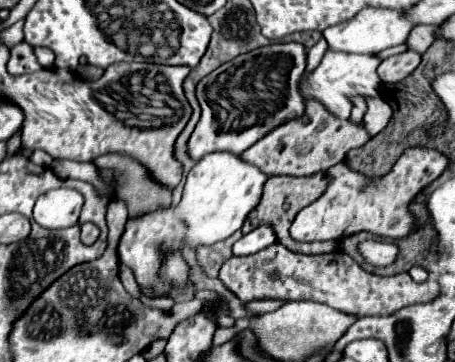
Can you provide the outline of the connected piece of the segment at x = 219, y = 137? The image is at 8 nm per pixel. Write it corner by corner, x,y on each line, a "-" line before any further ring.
294,42
270,44
218,66
196,86
202,116
188,140
188,156
200,160
210,152
240,154
282,122
298,118
306,106
298,88
304,70
306,48

